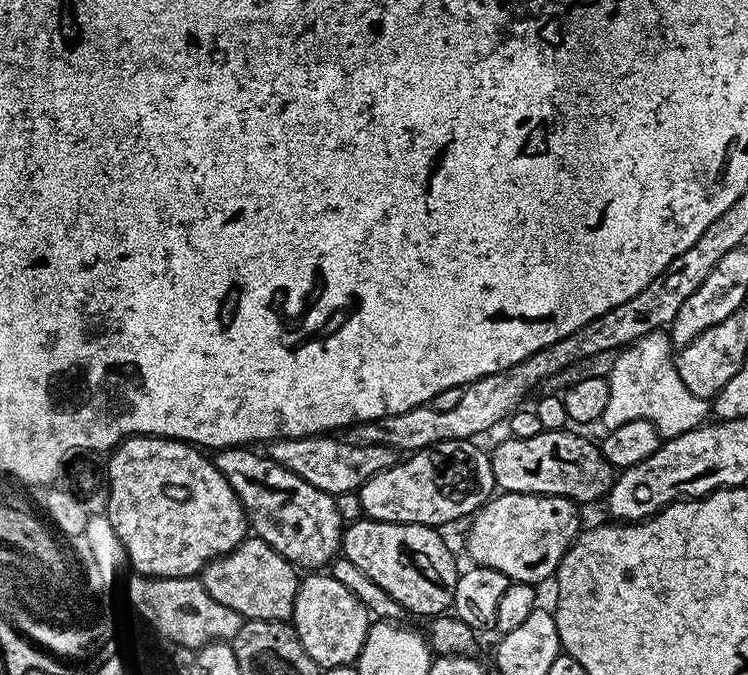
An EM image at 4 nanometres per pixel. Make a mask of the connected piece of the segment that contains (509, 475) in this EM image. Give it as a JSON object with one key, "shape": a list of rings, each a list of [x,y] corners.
{"shape":[[[561,430],[558,432],[542,431],[534,434],[534,438],[511,438],[491,449],[492,469],[496,486],[500,492],[529,492],[535,496],[564,496],[576,501],[577,505],[589,503],[592,500],[603,501],[612,488],[614,467],[601,452],[601,445],[591,444],[584,436],[576,432]]]}

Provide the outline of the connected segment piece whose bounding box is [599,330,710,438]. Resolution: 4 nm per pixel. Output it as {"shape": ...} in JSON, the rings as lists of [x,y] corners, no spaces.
{"shape":[[[667,331],[646,334],[623,349],[607,381],[610,402],[606,402],[606,410],[599,418],[605,429],[623,426],[634,419],[645,419],[653,423],[661,437],[667,438],[686,434],[709,419],[709,401],[698,398],[698,394],[690,394],[690,390],[686,390],[686,382],[682,382],[678,374],[674,347]]]}

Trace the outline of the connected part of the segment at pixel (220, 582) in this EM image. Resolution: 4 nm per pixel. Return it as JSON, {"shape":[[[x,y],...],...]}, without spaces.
{"shape":[[[259,538],[244,539],[232,552],[210,561],[202,573],[202,587],[208,591],[210,598],[214,598],[214,602],[222,602],[222,606],[230,606],[230,610],[234,610],[245,620],[291,621],[294,598],[300,589],[300,582],[301,577],[294,565]]]}

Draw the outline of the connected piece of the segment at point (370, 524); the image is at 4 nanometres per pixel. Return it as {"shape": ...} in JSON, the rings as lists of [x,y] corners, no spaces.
{"shape":[[[361,518],[345,527],[342,556],[354,562],[366,578],[374,578],[390,598],[403,606],[405,613],[431,618],[451,609],[458,575],[456,560],[440,534],[437,529],[421,524],[395,524]]]}

